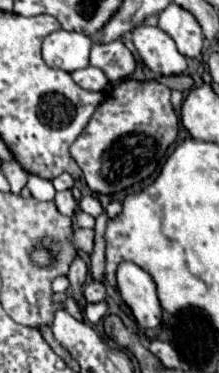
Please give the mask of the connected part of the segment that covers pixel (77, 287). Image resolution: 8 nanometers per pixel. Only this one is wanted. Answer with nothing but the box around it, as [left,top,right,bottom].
[67,256,89,310]

